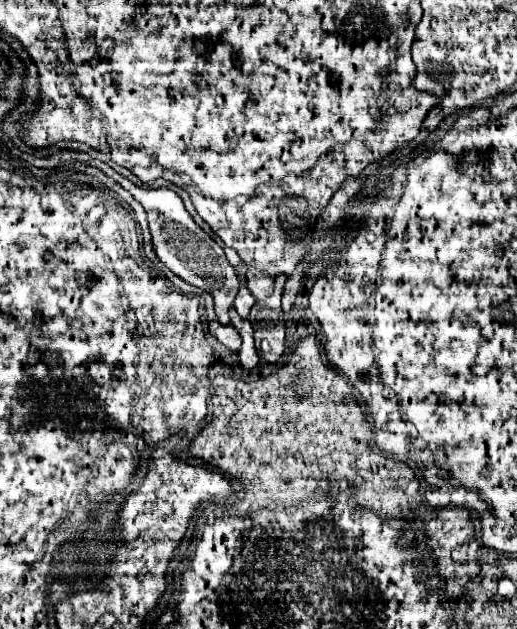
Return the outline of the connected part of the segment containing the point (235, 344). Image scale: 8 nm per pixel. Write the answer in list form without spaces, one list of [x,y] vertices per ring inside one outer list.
[[[212,320],[209,322],[209,330],[224,346],[228,346],[230,350],[238,350],[240,348],[240,344],[242,344],[242,340],[240,340],[240,334],[238,334],[238,330],[232,326],[232,324],[228,324],[228,326],[224,326],[224,324],[220,324],[218,320]]]

